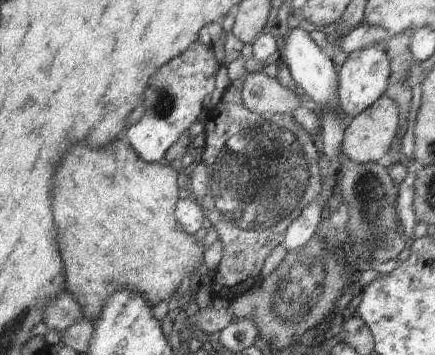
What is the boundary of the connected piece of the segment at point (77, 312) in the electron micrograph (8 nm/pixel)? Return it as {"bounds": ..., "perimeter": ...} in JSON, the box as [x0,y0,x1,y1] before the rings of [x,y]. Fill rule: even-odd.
{"bounds":[43,290,84,333],"perimeter":[[[64,290],[43,310],[43,322],[48,329],[63,333],[68,327],[84,320],[80,305]]]}

